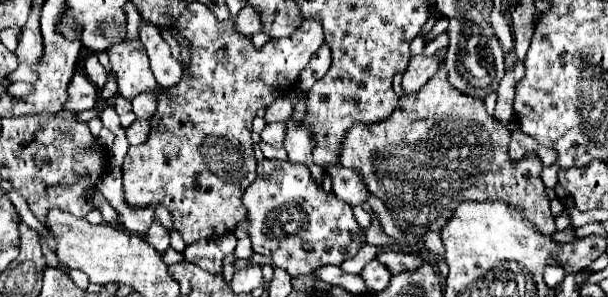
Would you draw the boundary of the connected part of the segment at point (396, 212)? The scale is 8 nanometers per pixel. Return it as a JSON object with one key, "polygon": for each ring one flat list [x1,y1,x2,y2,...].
{"polygon":[[441,65,437,75,431,77,423,89,399,99,397,109,387,121,375,125,355,125,349,129,347,141,343,141,341,165,359,173,367,191,379,197,393,215,397,229,403,233,409,231,419,239,427,231,441,233,441,229,447,225,447,219,453,217,457,205,463,201,505,201,513,205,527,221,531,221,539,233,551,237,557,229,545,197,545,185,541,181,543,165,537,157,529,157,519,165,511,165,507,157,509,135,511,133,505,125,487,115,483,101,467,97,449,85,445,67]]}

